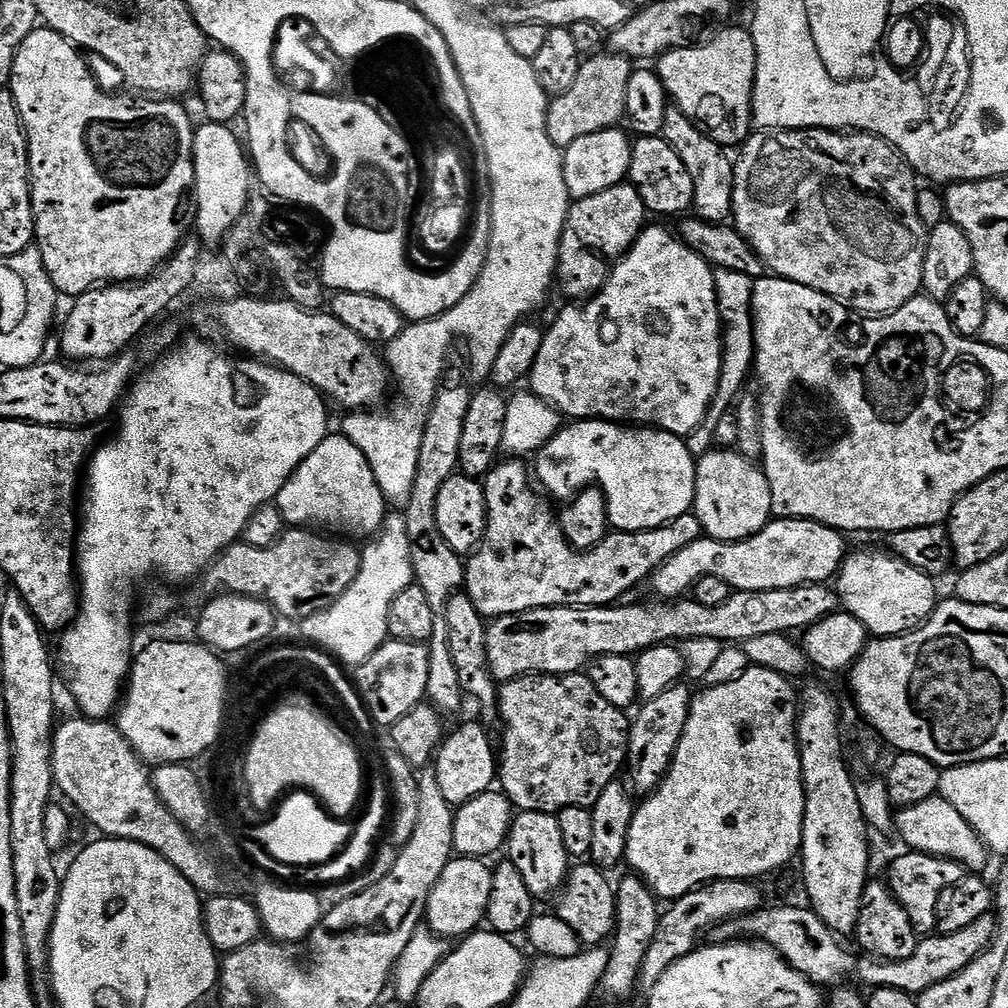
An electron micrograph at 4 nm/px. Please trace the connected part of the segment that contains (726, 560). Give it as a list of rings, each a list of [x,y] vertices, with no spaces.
[[[776,518],[761,532],[748,540],[727,544],[721,540],[701,538],[690,546],[678,550],[668,561],[652,573],[650,585],[660,598],[684,598],[693,584],[702,578],[722,578],[737,592],[786,590],[804,584],[821,584],[839,573],[845,559],[845,537],[834,528],[813,520]]]

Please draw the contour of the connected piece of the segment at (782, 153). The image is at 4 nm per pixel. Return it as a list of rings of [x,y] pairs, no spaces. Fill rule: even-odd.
[[[823,128],[773,132],[760,130],[744,141],[739,152],[740,157],[737,155],[734,160],[734,202],[730,220],[736,231],[742,234],[746,242],[750,242],[752,249],[762,258],[765,269],[771,275],[780,276],[790,282],[798,282],[798,286],[810,286],[810,290],[818,290],[834,298],[839,304],[845,304],[853,312],[868,318],[888,316],[894,310],[906,306],[906,302],[921,295],[924,286],[922,266],[926,258],[929,229],[925,228],[922,218],[918,218],[918,198],[916,197],[918,177],[904,157],[881,136],[871,136],[868,132],[858,131],[845,134],[840,130]]]

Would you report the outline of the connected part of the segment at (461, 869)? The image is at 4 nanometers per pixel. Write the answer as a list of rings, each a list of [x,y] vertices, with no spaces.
[[[456,856],[442,870],[434,890],[430,890],[428,905],[424,911],[427,931],[433,932],[448,942],[456,942],[471,936],[485,923],[490,906],[492,868],[483,859],[474,856]]]

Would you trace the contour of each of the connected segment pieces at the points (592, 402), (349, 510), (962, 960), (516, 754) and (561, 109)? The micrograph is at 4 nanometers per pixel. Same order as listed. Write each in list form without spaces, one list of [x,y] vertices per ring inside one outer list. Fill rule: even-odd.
[[[645,227],[639,238],[633,242],[631,250],[615,261],[600,293],[590,300],[577,303],[575,306],[568,306],[572,308],[562,309],[560,317],[552,325],[547,325],[542,350],[538,350],[538,358],[530,373],[531,395],[537,396],[539,400],[545,400],[565,417],[572,416],[568,418],[573,421],[610,420],[623,422],[629,426],[660,428],[664,432],[673,432],[681,438],[691,436],[708,416],[708,410],[716,398],[716,391],[720,389],[720,376],[724,365],[724,341],[716,293],[716,277],[717,273],[713,265],[704,261],[694,250],[690,250],[690,246],[683,244],[675,231],[667,232],[664,228]]]
[[[330,434],[297,466],[274,503],[285,525],[293,529],[320,529],[340,538],[372,538],[384,527],[384,500],[386,493],[378,486],[366,454],[343,434]]]
[[[989,914],[978,918],[978,922],[970,922],[970,926],[966,926],[966,930],[958,930],[954,934],[925,935],[917,943],[914,954],[910,954],[910,958],[905,960],[864,958],[868,960],[862,961],[857,966],[856,972],[868,990],[893,988],[909,994],[925,992],[932,986],[938,986],[940,982],[954,978],[959,972],[966,970],[966,966],[970,966],[970,962],[977,960],[987,948],[991,948],[992,940],[996,937],[997,923],[997,917]]]
[[[537,674],[535,676],[519,676],[517,680],[506,680],[498,688],[498,720],[504,723],[504,749],[498,752],[498,784],[508,800],[519,809],[520,812],[550,812],[558,813],[563,808],[578,806],[591,810],[598,802],[602,790],[612,780],[621,775],[626,764],[628,755],[628,729],[630,720],[621,709],[610,706],[598,690],[594,690],[591,680],[584,674],[573,674],[571,676],[546,676]]]
[[[604,55],[587,57],[580,65],[574,86],[549,103],[546,130],[550,134],[550,142],[562,150],[578,142],[578,138],[586,138],[586,134],[598,134],[607,128],[615,128],[625,119],[626,88],[630,86],[634,64],[627,56]]]

